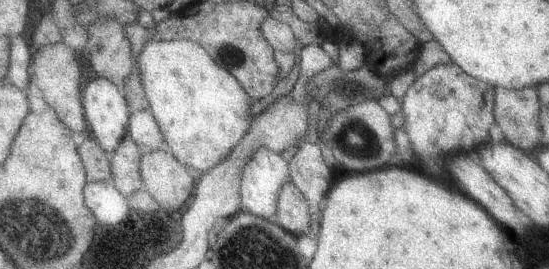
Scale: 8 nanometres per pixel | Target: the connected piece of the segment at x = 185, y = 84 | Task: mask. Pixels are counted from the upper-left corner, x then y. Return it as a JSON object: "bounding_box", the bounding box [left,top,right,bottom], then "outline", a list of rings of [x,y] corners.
{"bounding_box":[140,41,254,171],"outline":[[[150,41],[140,61],[148,107],[166,135],[166,149],[188,169],[212,171],[226,161],[254,127],[252,97],[246,87],[194,41]]]}

